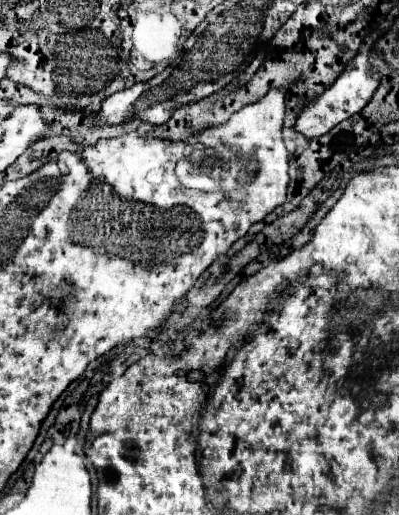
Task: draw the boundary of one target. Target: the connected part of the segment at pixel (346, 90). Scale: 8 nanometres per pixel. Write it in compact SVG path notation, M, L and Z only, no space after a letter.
M366 39L360 45L356 57L352 61L348 61L346 69L338 75L338 79L328 89L324 89L324 93L316 95L312 101L304 101L304 107L302 107L302 111L294 123L294 129L298 133L302 133L308 139L314 139L314 137L328 133L332 127L336 127L344 119L350 119L352 115L360 113L360 109L374 95L374 89L378 87L378 81L380 81L380 75L376 75L368 69L368 53L370 53L370 47L368 47L368 39Z

